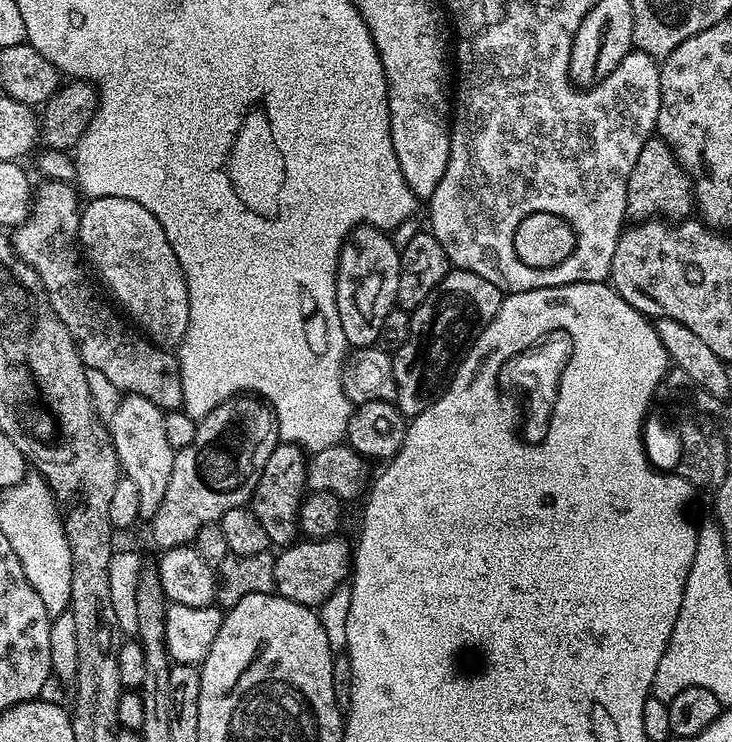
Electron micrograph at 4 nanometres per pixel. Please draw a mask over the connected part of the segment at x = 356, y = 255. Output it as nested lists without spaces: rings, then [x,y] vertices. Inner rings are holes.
[[[367,226],[353,228],[342,246],[336,271],[336,313],[353,349],[373,347],[380,340],[386,314],[397,307],[400,253],[387,231]]]

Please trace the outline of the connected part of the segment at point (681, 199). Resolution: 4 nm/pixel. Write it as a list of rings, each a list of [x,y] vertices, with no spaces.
[[[649,138],[638,153],[634,170],[630,170],[628,216],[636,222],[653,218],[679,222],[691,217],[693,212],[692,179],[684,173],[684,167],[678,163],[667,142]]]

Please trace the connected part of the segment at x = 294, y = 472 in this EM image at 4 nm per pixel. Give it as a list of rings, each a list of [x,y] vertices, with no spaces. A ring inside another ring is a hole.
[[[277,443],[252,491],[250,507],[254,518],[262,522],[273,545],[287,546],[297,539],[300,522],[300,501],[306,495],[308,461],[305,449],[296,444]]]

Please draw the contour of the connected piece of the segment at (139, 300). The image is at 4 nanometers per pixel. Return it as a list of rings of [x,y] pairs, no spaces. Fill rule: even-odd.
[[[130,198],[89,199],[80,214],[79,245],[87,263],[96,267],[113,298],[124,303],[127,319],[143,335],[169,350],[182,343],[190,318],[186,278],[166,230],[146,206]]]

